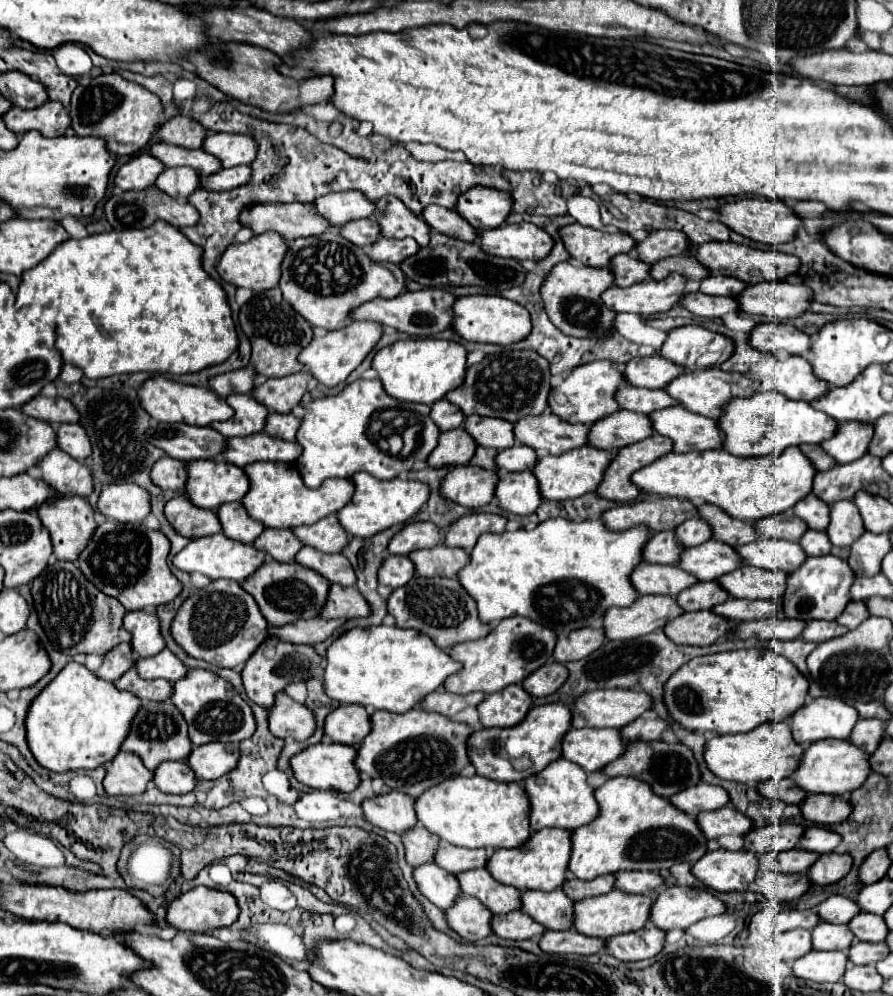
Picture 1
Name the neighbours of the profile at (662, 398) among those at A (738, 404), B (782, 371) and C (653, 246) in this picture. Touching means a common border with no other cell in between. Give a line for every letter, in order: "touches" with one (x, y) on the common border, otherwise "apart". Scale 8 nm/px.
A: apart
B: apart
C: apart

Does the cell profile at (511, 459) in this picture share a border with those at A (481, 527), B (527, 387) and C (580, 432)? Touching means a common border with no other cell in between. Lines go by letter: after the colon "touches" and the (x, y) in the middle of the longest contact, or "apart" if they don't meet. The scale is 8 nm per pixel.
A: apart
B: apart
C: touches (531, 448)

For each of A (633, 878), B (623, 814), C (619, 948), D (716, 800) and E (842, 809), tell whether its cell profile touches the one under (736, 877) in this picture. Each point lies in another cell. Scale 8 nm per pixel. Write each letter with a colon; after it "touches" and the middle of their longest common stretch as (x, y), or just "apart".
A: apart
B: touches (699, 858)
C: apart
D: apart
E: apart

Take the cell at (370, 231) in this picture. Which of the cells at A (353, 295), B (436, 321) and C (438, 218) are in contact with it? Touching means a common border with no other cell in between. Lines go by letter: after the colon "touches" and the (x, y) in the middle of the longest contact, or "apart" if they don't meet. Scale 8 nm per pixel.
A: touches (349, 240)
B: apart
C: apart

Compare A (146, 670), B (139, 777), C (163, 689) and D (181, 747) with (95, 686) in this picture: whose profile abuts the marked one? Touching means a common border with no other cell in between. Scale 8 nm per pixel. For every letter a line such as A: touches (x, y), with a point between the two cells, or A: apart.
A: apart
B: touches (113, 757)
C: touches (128, 691)
D: touches (129, 725)

